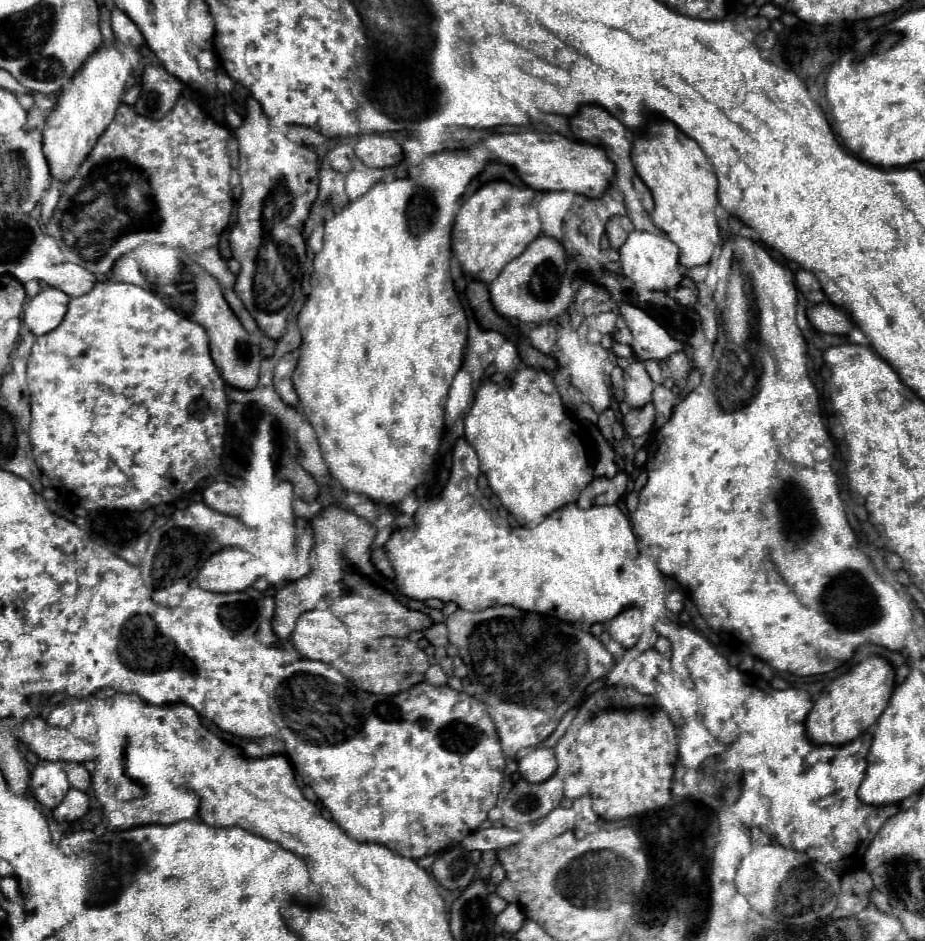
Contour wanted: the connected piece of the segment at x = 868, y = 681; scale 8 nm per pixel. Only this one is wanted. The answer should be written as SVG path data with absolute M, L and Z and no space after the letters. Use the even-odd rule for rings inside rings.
M873 656L857 664L851 672L835 678L819 694L819 698L811 706L811 712L807 714L805 720L807 738L813 744L825 744L825 746L841 746L859 738L881 716L895 686L893 676L895 672L889 666L889 662L885 662L879 656Z

